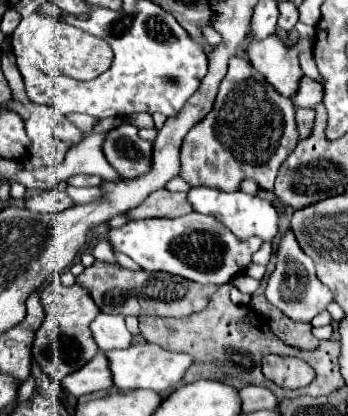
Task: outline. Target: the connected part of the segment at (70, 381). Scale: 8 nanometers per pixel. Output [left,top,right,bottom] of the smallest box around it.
[60,351,112,397]

